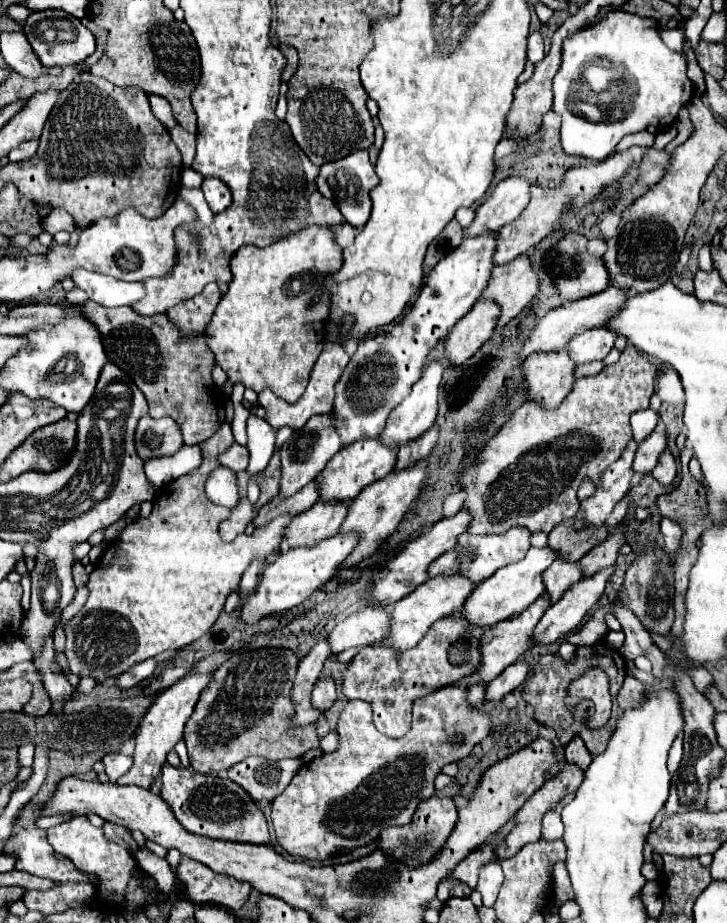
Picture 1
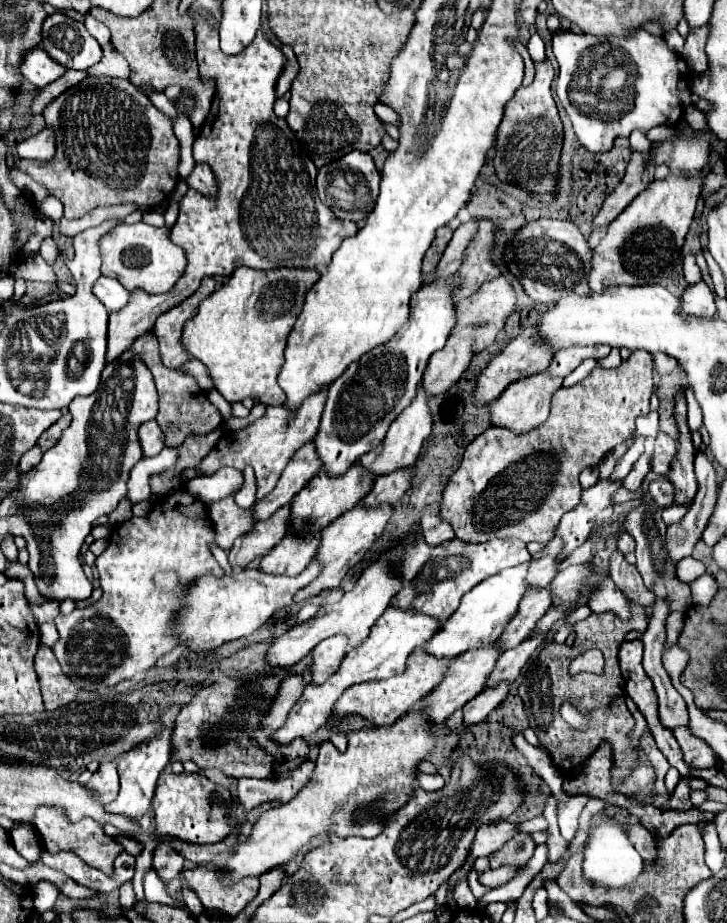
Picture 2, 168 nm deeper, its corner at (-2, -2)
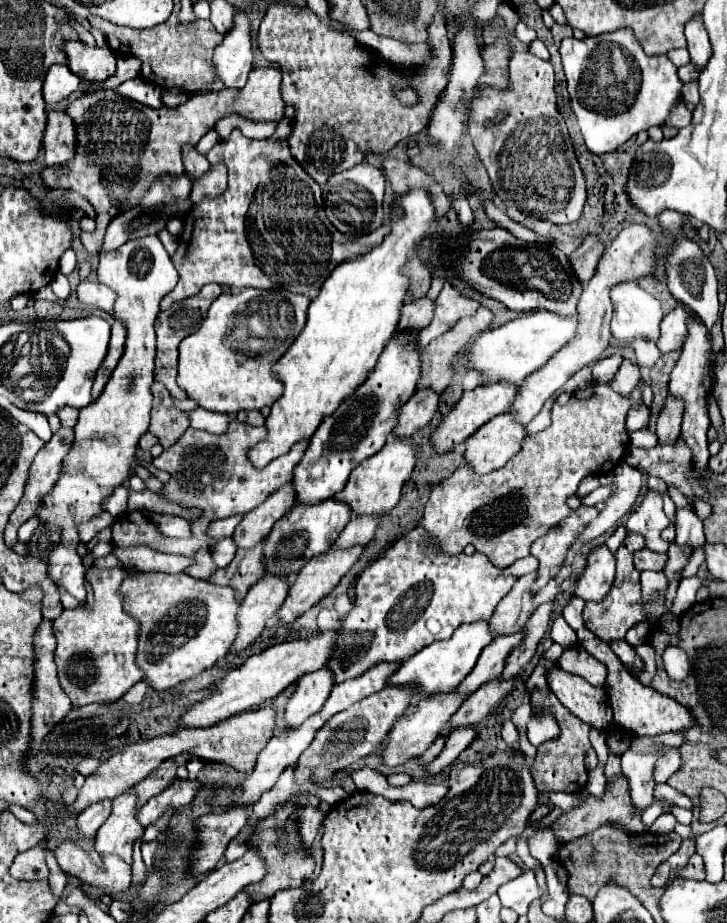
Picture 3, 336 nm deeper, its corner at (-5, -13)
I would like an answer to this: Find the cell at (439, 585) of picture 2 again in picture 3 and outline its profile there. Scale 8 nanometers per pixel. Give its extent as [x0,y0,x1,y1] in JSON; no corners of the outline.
[326,528,516,684]

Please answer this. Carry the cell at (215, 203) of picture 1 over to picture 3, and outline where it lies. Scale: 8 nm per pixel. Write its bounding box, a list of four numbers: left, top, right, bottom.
[182,144,210,180]

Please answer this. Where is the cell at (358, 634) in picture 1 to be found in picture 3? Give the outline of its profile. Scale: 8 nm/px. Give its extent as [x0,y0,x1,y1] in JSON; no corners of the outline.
[284,668,334,730]

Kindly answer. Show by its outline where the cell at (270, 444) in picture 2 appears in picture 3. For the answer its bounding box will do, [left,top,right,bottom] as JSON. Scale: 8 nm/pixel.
[150,418,308,556]

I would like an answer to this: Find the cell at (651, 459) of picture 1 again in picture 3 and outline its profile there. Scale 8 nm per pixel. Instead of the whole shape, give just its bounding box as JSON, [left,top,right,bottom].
[578,462,642,542]

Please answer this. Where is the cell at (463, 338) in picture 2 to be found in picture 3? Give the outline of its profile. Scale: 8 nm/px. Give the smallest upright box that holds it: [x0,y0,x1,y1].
[392,390,438,438]

